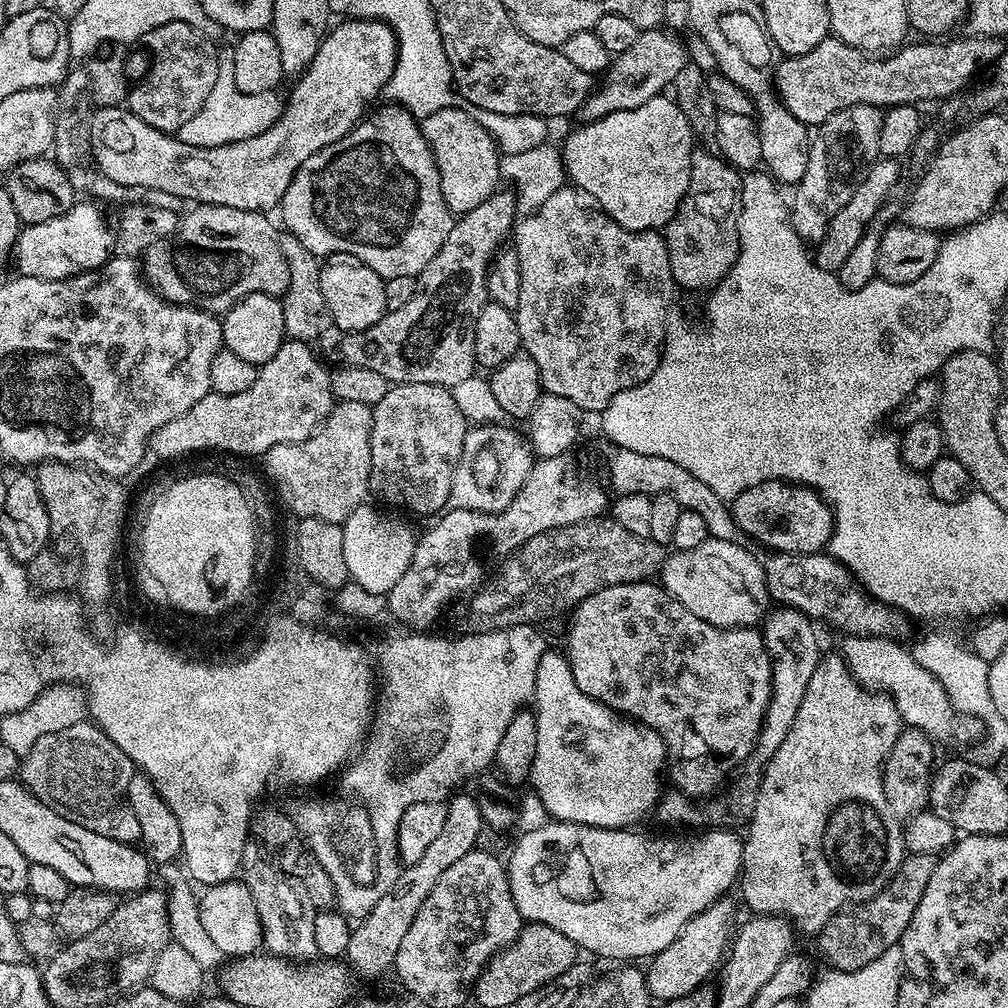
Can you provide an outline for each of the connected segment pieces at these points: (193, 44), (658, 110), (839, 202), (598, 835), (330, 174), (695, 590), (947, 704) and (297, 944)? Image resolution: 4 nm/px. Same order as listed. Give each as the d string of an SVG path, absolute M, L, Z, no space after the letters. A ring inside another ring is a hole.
M172 21L166 22L165 25L158 26L157 29L152 29L147 34L146 43L148 48L152 51L152 65L148 68L148 73L144 76L144 81L140 85L133 87L129 91L126 107L128 111L133 112L138 118L142 118L142 122L146 122L152 128L157 128L163 132L171 132L173 134L179 133L182 126L186 126L186 122L190 122L190 118L194 118L194 114L198 114L198 110L202 110L202 106L206 102L206 98L210 98L210 90L214 90L214 82L218 82L218 66L222 63L222 56L216 53L216 48L211 44L209 37L205 33L200 32L198 29L191 28L186 22Z
M661 94L642 106L615 112L580 127L584 128L570 133L568 141L562 144L562 163L567 179L589 201L596 200L592 202L599 211L605 212L626 230L650 232L663 229L665 224L670 223L687 193L694 151L692 128L675 99Z
M855 104L846 106L846 110L838 110L830 114L830 118L824 124L815 129L811 137L808 149L808 161L806 162L806 174L802 174L799 184L795 185L793 196L790 196L790 211L792 213L792 229L798 234L798 238L805 242L818 242L826 234L834 214L854 198L854 190L864 181L868 169L876 163L880 156L878 150L878 130L882 126L884 112L874 106Z
M547 823L541 828L530 829L513 846L512 857L507 857L506 871L514 898L514 906L520 911L520 915L525 921L550 926L554 930L558 930L558 934L566 934L566 938L575 942L577 949L584 951L585 948L586 951L593 952L596 956L605 956L608 960L616 960L612 962L640 962L636 960L644 959L647 961L649 958L657 956L662 950L666 950L666 946L670 946L670 942L674 942L674 938L678 938L678 930L682 930L682 926L686 926L686 922L690 922L690 918L694 918L694 914L706 910L706 906L710 906L714 901L727 897L731 888L733 891L740 876L740 863L744 860L743 839L739 835L736 837L732 832L704 830L699 834L692 834L696 836L647 836L644 832L636 832L640 830L627 828L595 828L585 824Z
M389 103L387 107L373 111L341 140L306 158L280 200L278 213L288 227L285 228L287 235L298 238L298 242L318 258L339 254L361 260L385 278L419 277L420 272L430 266L434 254L442 250L442 242L450 238L454 213L442 198L438 166L417 117L412 117L407 112L409 109L399 104Z
M708 539L702 542L702 546L694 546L694 550L685 552L673 551L665 559L664 565L658 573L659 583L671 596L690 614L698 614L706 622L710 622L719 628L750 628L759 625L763 621L770 608L770 597L766 578L764 577L764 565L752 552L743 548L743 543L734 540Z
M851 634L843 637L844 645L838 648L839 655L844 657L852 677L869 690L879 690L881 693L891 696L896 703L896 709L901 721L907 727L917 728L919 732L926 733L937 745L940 744L968 744L971 745L979 741L985 735L986 729L983 724L973 718L963 715L952 707L950 698L942 686L942 682L930 670L926 670L920 663L912 657L911 651L907 647L903 648L903 643L887 636L853 636Z
M248 842L244 845L239 871L242 873L242 883L248 887L254 898L254 906L258 906L258 918L264 931L263 947L271 955L282 956L286 960L311 961L317 955L314 946L314 918L317 909L312 907L308 899L305 899L301 889L290 879L289 873L284 870L279 872L275 868L277 865L269 859L261 845L252 843Z

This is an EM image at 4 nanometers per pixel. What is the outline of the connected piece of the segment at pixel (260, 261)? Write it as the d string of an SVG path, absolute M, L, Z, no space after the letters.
M202 204L193 209L185 220L183 217L179 221L176 235L144 249L142 275L147 283L171 304L187 304L190 308L200 308L213 314L229 312L239 300L255 292L283 297L290 282L290 270L286 266L286 254L282 254L281 233L276 232L265 213L234 210L217 204Z

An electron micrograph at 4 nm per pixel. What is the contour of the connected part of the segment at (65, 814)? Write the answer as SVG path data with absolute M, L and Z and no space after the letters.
M81 722L38 738L38 742L34 742L34 746L30 746L22 758L19 779L43 804L53 808L62 818L78 822L78 826L86 826L86 830L94 830L94 834L135 845L140 839L140 827L132 804L128 801L130 782L134 775L132 768L134 761L128 757L128 753L123 752L102 729L94 723Z

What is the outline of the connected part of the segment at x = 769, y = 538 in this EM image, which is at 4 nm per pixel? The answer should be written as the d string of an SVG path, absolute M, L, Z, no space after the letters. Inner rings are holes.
M767 480L758 486L750 486L750 490L742 490L736 499L731 501L732 517L745 537L765 544L765 549L774 552L789 552L799 556L814 556L823 553L832 537L832 509L827 501L813 488L799 484L790 484L783 480Z

